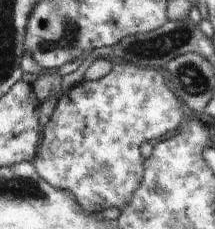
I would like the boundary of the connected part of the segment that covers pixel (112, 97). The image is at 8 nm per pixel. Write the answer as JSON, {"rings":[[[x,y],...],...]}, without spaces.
{"rings":[[[113,62],[110,73],[102,79],[83,80],[60,97],[50,121],[44,127],[43,145],[40,145],[34,167],[44,181],[68,191],[86,213],[101,212],[109,207],[120,210],[130,203],[142,181],[140,145],[144,141],[172,134],[172,131],[182,127],[182,123],[184,109],[178,101],[178,95],[167,85],[162,69]]]}

